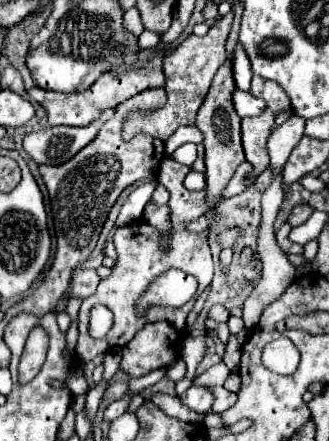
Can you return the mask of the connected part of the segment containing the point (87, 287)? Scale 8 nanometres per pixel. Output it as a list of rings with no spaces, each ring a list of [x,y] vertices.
[[[80,270],[80,272],[76,272],[74,280],[72,280],[72,296],[86,298],[86,296],[94,294],[96,288],[98,288],[98,282],[100,282],[100,276],[96,274],[96,270]]]

